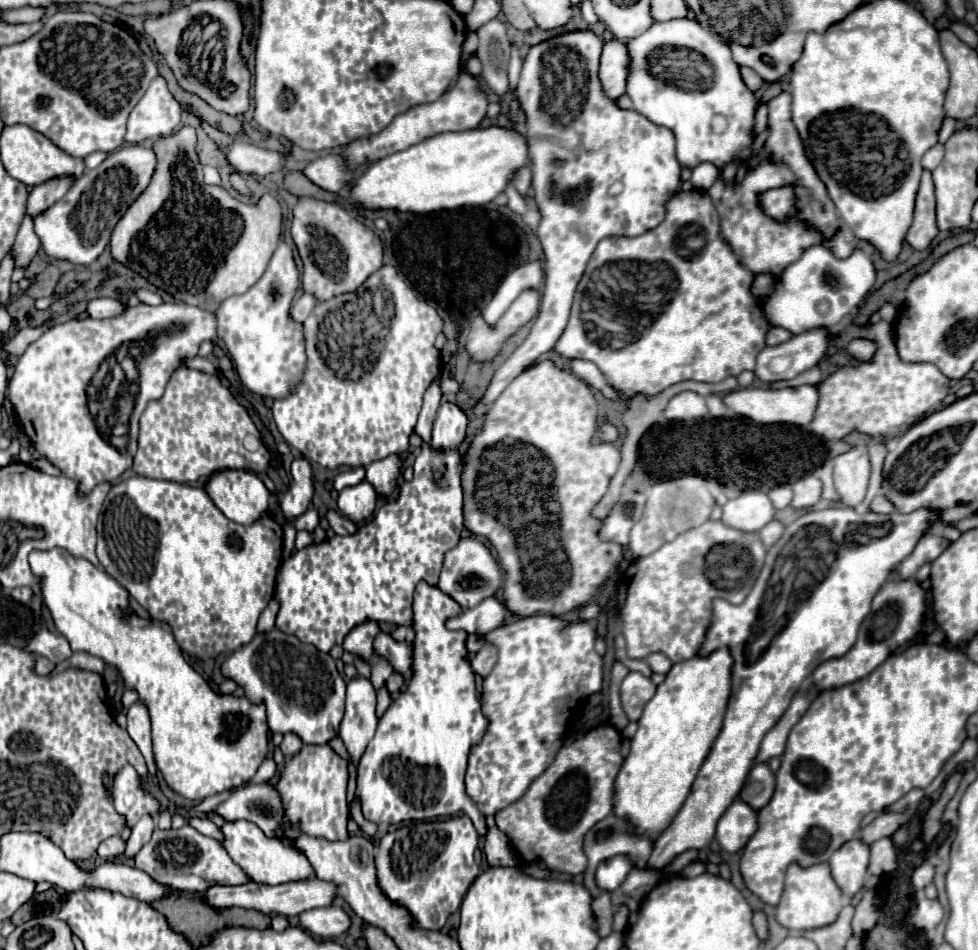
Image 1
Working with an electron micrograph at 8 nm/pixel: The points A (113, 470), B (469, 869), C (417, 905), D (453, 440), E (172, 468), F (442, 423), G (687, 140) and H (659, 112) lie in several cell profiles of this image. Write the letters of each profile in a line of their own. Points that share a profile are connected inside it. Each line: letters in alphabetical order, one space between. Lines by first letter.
A
B C
D F
E
G H

